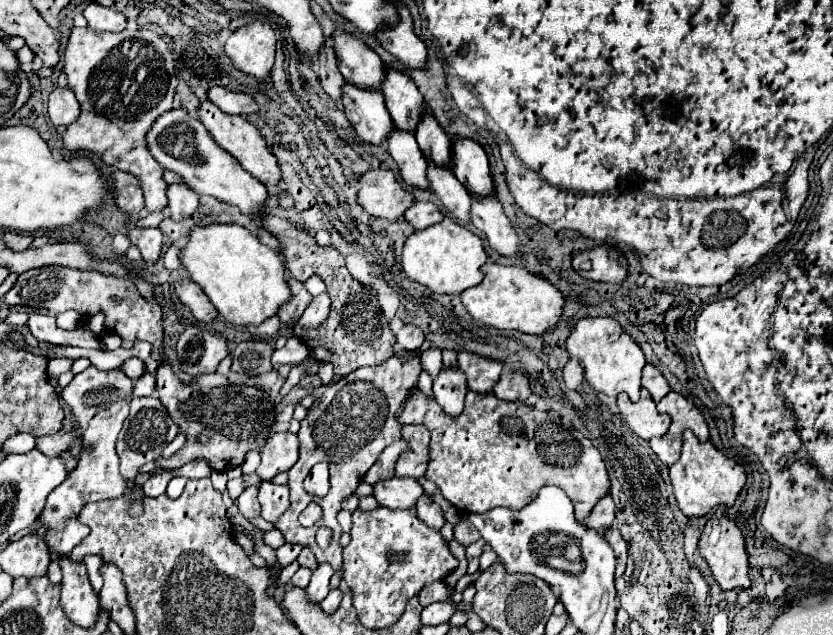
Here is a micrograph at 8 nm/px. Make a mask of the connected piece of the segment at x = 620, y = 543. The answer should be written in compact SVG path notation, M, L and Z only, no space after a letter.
M610 528L610 530L606 530L604 532L604 538L608 540L608 544L612 546L612 550L614 550L614 554L616 554L616 578L620 578L622 574L624 574L624 570L626 570L626 542L624 542L624 538L620 536L620 532L616 530L616 528Z

